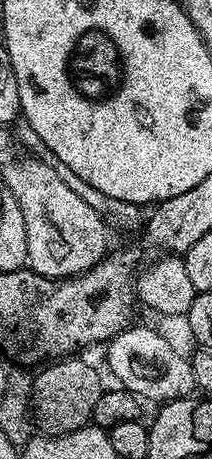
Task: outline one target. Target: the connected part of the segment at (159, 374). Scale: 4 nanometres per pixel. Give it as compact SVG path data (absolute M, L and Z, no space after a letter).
M132 324L106 343L107 366L124 390L133 392L148 403L162 404L196 393L190 357L182 354L169 339L147 326Z

